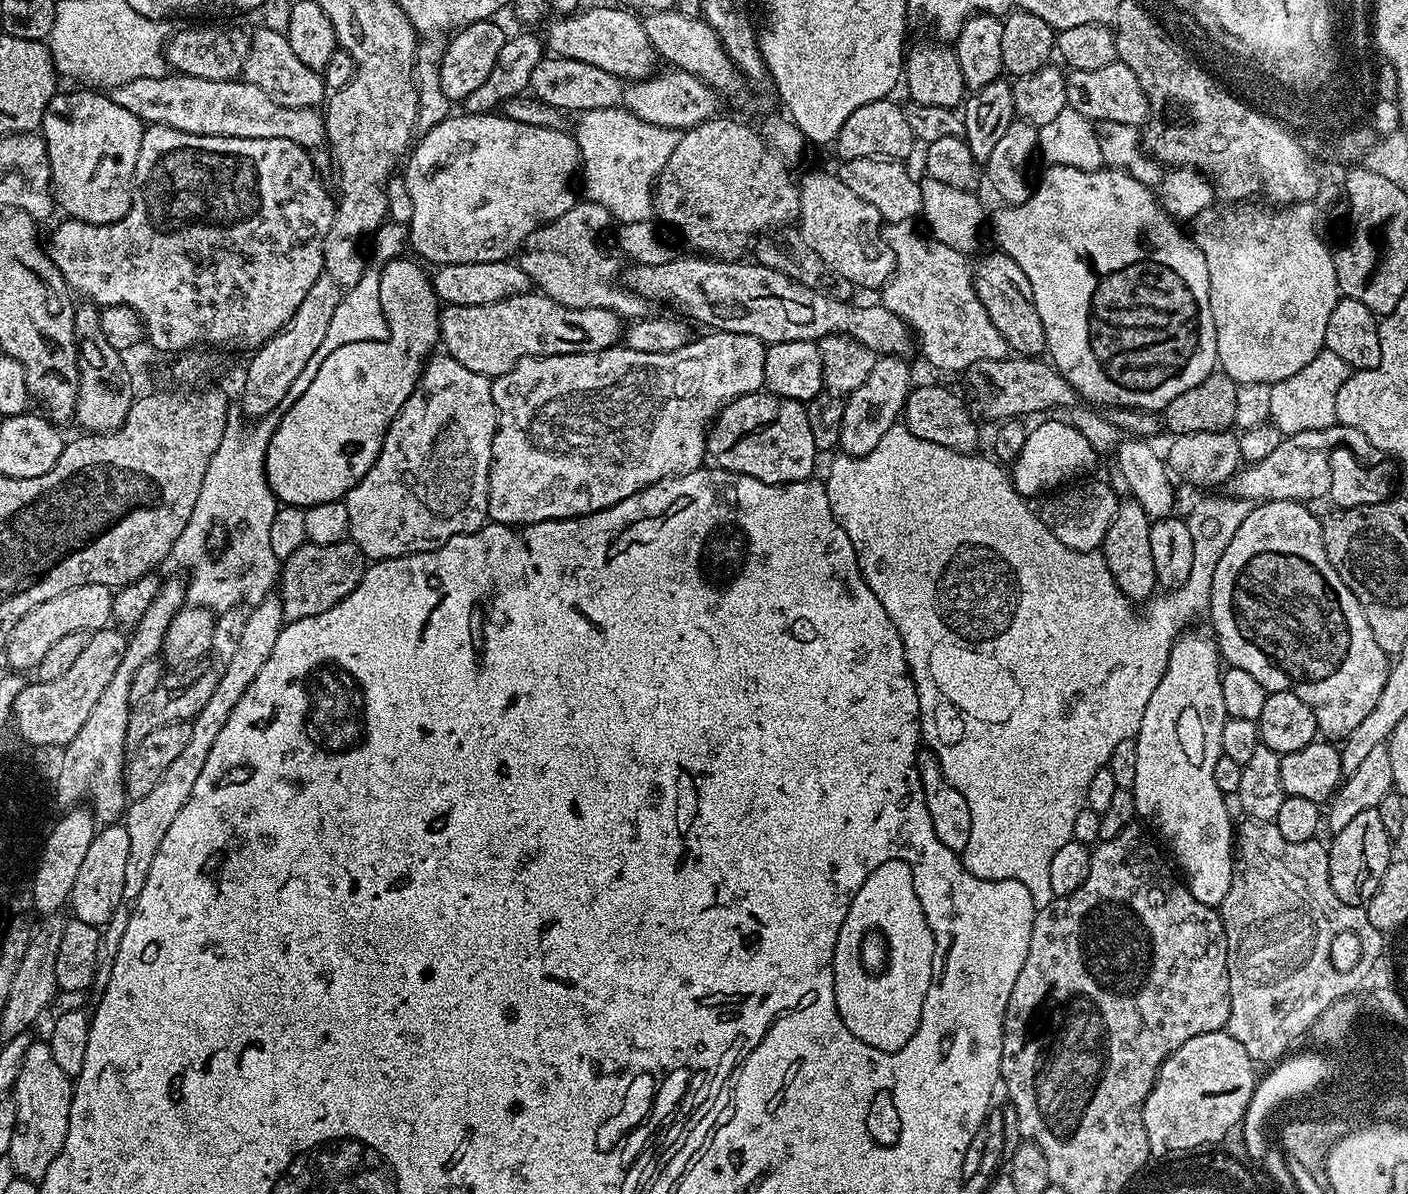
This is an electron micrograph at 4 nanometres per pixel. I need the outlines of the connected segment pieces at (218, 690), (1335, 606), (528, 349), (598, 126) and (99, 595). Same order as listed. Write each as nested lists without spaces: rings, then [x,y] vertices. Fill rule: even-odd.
[[[270,594],[261,604],[255,605],[252,612],[244,620],[244,625],[238,628],[238,635],[232,657],[228,660],[224,672],[219,673],[214,694],[202,706],[196,719],[191,721],[193,733],[190,742],[179,752],[178,758],[166,768],[166,772],[158,779],[158,784],[150,794],[131,801],[122,816],[122,823],[126,834],[130,834],[130,855],[126,861],[126,875],[122,881],[122,898],[114,910],[114,914],[100,928],[100,941],[96,943],[96,963],[94,965],[94,984],[102,990],[107,984],[114,958],[118,954],[118,946],[122,946],[122,934],[126,934],[126,922],[132,913],[132,905],[136,903],[138,894],[142,894],[142,886],[146,886],[146,874],[150,874],[150,866],[154,862],[154,854],[158,854],[158,846],[162,846],[162,838],[166,838],[166,830],[174,822],[174,817],[182,806],[186,806],[186,798],[190,798],[190,790],[194,790],[194,782],[198,782],[198,774],[202,774],[202,766],[206,766],[206,757],[210,755],[222,726],[226,726],[226,718],[230,718],[230,710],[246,694],[250,682],[258,678],[258,670],[266,666],[266,658],[274,651],[274,642],[278,642],[278,634],[284,629],[284,601],[279,595]]]
[[[1265,500],[1257,503],[1250,514],[1246,514],[1246,522],[1242,522],[1242,526],[1238,526],[1238,534],[1234,534],[1234,538],[1230,538],[1230,546],[1226,546],[1226,551],[1222,554],[1222,558],[1214,570],[1212,593],[1208,599],[1206,612],[1207,615],[1212,615],[1210,632],[1216,641],[1216,647],[1220,649],[1220,655],[1225,665],[1238,670],[1246,670],[1246,674],[1253,676],[1267,693],[1298,694],[1298,698],[1302,698],[1302,702],[1306,702],[1306,706],[1310,706],[1314,710],[1316,726],[1321,737],[1343,738],[1350,735],[1354,726],[1362,726],[1366,714],[1370,714],[1370,710],[1374,710],[1388,681],[1390,656],[1389,653],[1382,650],[1382,646],[1378,646],[1378,642],[1374,642],[1374,634],[1370,634],[1370,622],[1366,622],[1366,614],[1362,610],[1358,598],[1354,598],[1354,594],[1348,589],[1346,582],[1342,582],[1338,570],[1334,570],[1334,566],[1330,566],[1330,558],[1324,549],[1321,517],[1319,515],[1316,517],[1308,508],[1311,507],[1299,500]]]
[[[525,294],[506,298],[502,302],[490,302],[486,306],[447,305],[440,314],[440,338],[447,355],[462,362],[466,370],[481,372],[495,378],[510,371],[516,361],[526,356],[561,356],[562,354],[586,354],[601,352],[619,345],[622,340],[622,317],[606,308],[571,308],[543,294]]]
[[[599,108],[579,113],[574,129],[576,144],[580,148],[582,176],[584,172],[583,195],[590,201],[604,206],[617,223],[633,224],[640,221],[651,221],[655,215],[654,185],[664,164],[674,154],[674,146],[678,146],[681,133],[675,128],[663,128],[657,124],[638,118],[627,108]]]
[[[87,584],[86,586],[74,586],[70,590],[62,590],[55,598],[46,598],[46,602],[38,602],[34,610],[22,614],[10,630],[7,642],[2,646],[2,652],[8,659],[7,666],[12,670],[35,670],[38,662],[48,651],[54,642],[59,642],[65,634],[75,632],[87,632],[89,634],[100,628],[107,628],[113,623],[112,598],[113,589],[101,584]]]

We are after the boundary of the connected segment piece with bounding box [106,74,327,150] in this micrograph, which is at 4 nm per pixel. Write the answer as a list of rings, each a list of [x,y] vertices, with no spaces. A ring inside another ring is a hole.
[[[165,74],[154,78],[134,78],[130,82],[115,84],[107,89],[106,95],[122,110],[130,110],[145,125],[161,124],[170,126],[174,130],[182,130],[188,134],[202,134],[214,137],[240,138],[285,138],[306,150],[325,143],[325,124],[323,115],[315,108],[290,108],[277,105],[264,90],[258,86],[237,78],[234,80],[212,80],[181,76],[179,74]]]

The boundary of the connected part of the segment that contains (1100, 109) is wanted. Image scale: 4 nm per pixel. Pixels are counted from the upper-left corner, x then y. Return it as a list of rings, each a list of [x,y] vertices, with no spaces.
[[[1112,61],[1099,70],[1073,69],[1066,77],[1068,107],[1093,122],[1140,126],[1148,118],[1148,100],[1134,72],[1120,61]]]

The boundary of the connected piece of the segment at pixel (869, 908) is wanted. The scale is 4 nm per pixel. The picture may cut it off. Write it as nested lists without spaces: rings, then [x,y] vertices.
[[[887,860],[865,875],[854,902],[842,922],[832,959],[836,1009],[850,1034],[883,1052],[897,1052],[918,1030],[924,1019],[926,990],[936,967],[936,936],[928,924],[929,913],[916,893],[916,876],[907,860]]]

